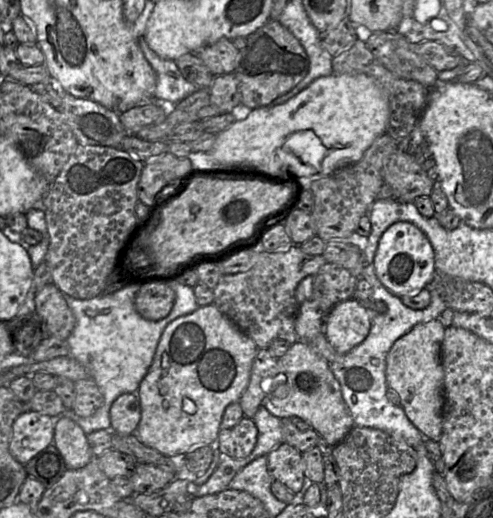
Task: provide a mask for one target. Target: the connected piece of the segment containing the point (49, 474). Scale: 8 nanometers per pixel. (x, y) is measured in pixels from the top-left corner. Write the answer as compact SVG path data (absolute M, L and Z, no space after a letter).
M54 444L47 446L24 466L28 476L42 482L46 489L54 485L67 470L62 454Z

